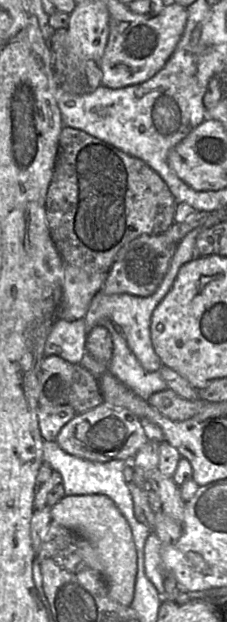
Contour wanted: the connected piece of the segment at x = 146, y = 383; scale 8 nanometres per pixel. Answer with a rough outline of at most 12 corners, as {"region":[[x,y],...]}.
{"region":[[109,319],[113,352],[99,363],[85,351],[80,363],[98,379],[108,371],[144,400],[168,388],[159,370],[140,365]]}

